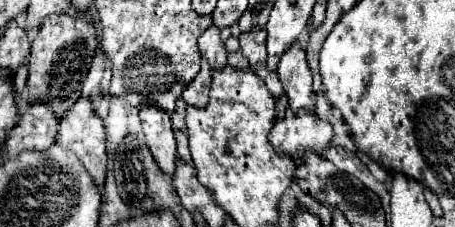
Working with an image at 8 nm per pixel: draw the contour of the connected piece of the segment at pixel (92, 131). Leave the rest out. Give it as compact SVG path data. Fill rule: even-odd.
M78 99L74 103L74 107L60 119L58 143L64 149L70 149L70 151L76 153L76 157L80 159L80 163L84 165L88 175L92 177L92 181L94 181L96 189L100 191L100 195L104 195L104 179L106 179L106 147L104 147L104 139L106 139L106 135L104 135L102 121L94 113L94 109L92 109L88 99Z

